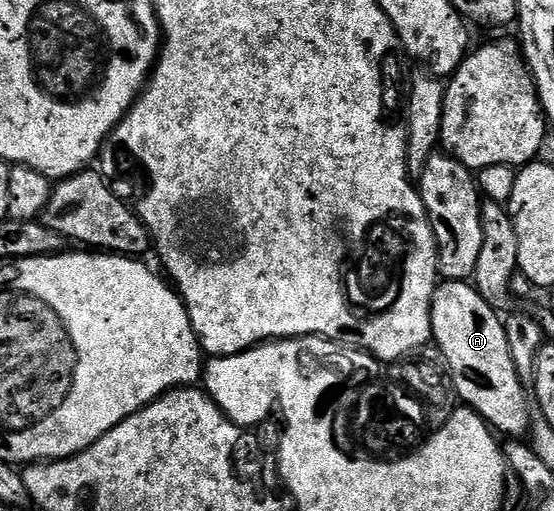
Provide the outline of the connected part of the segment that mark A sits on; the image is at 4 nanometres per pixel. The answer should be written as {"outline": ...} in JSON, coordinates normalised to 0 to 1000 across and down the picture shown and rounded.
{"outline":[[[809,548],[787,556],[785,575],[778,587],[778,656],[783,673],[792,673],[792,683],[800,689],[796,706],[818,742],[823,779],[841,798],[866,808],[895,849],[917,847],[913,851],[917,857],[937,859],[958,838],[962,793],[955,783],[953,763],[951,769],[944,763],[949,761],[948,750],[937,740],[937,728],[926,710],[908,630],[910,622],[865,575],[856,556]]]}

